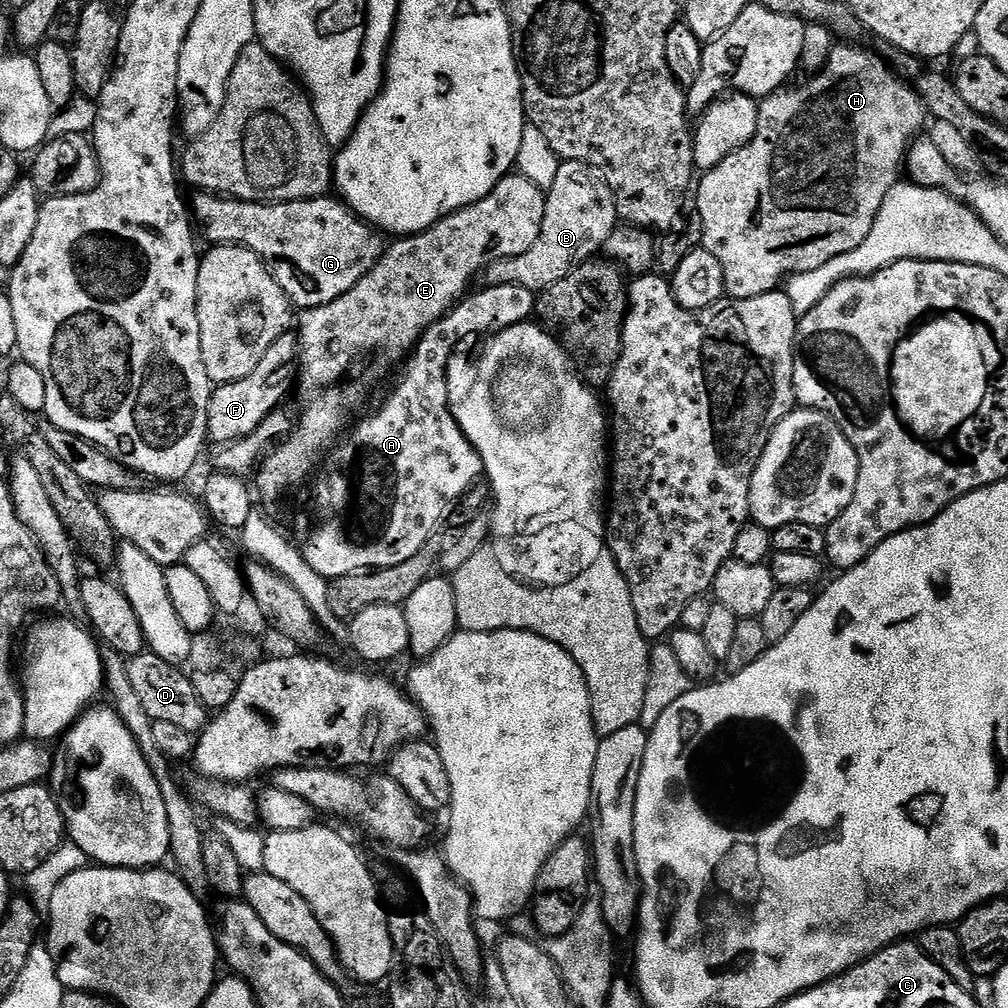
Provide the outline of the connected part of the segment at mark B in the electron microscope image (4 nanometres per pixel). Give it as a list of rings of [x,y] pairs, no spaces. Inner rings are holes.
[[[565,160],[559,165],[553,185],[547,188],[544,197],[542,234],[538,242],[534,242],[526,254],[496,260],[484,269],[482,280],[487,287],[513,284],[526,286],[526,290],[539,294],[543,288],[566,278],[579,264],[589,263],[599,253],[596,251],[607,245],[618,227],[617,201],[603,179],[592,175],[596,175],[593,169],[582,162]]]

